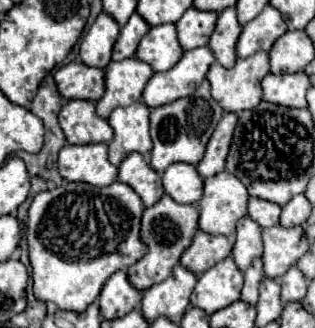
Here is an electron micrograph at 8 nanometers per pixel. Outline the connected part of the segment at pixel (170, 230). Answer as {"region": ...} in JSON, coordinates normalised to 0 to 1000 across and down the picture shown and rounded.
{"region":[[[521,591],[489,628],[457,634],[444,683],[444,726],[463,744],[470,768],[406,817],[406,854],[425,878],[457,890],[476,872],[527,854],[546,835],[546,817],[571,799],[578,768],[610,744],[610,726],[629,701],[629,634],[616,622],[565,622]]]}

